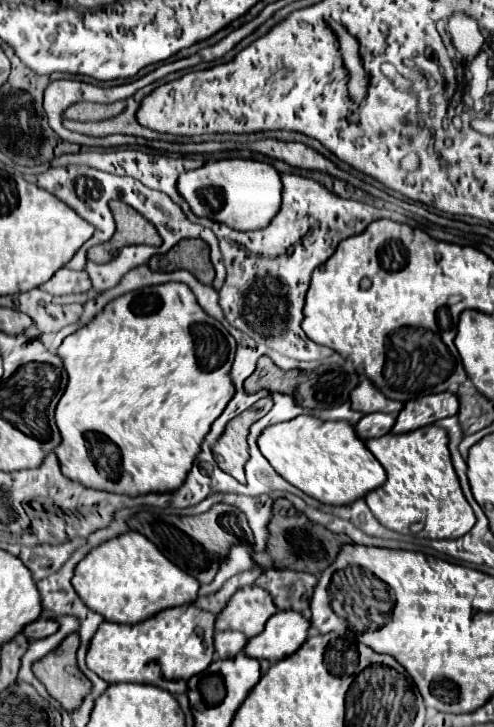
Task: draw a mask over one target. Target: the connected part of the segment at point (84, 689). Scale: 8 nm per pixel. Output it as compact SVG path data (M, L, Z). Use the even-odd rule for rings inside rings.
M77 633L63 639L63 643L33 665L35 677L47 687L63 709L75 711L91 693L91 681L77 667Z

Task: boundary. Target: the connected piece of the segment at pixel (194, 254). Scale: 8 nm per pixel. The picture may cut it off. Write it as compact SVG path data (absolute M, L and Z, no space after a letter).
M183 239L175 245L173 269L191 271L201 283L211 285L215 271L209 261L209 245L199 239Z

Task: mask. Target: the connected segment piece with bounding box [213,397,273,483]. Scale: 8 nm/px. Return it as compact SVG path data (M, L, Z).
M263 397L257 401L255 407L247 409L245 413L237 415L231 423L227 423L225 433L219 437L219 441L213 445L213 457L217 465L235 477L239 483L245 483L245 463L249 459L249 447L247 447L247 435L255 421L259 421L263 415L267 415L273 407L271 397Z

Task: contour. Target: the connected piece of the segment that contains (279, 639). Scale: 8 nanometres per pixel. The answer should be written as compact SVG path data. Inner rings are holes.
M277 611L265 625L265 631L249 639L245 645L245 655L255 659L281 661L293 655L307 639L309 619L301 613Z

